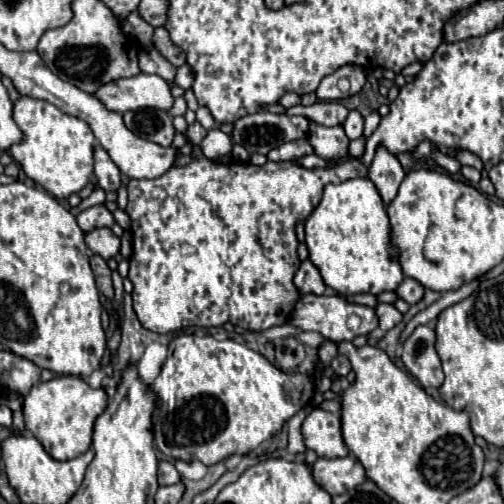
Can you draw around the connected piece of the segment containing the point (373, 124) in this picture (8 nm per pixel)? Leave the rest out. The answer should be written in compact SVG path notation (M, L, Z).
M374 111L364 119L365 123L364 123L363 136L365 136L365 138L369 138L373 134L373 132L378 127L380 120L381 116L378 114L377 111Z

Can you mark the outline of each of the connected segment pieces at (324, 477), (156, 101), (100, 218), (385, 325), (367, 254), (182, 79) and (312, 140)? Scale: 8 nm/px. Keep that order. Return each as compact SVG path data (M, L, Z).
M319 458L313 464L313 478L321 488L325 488L331 496L343 494L365 480L365 468L359 460L345 458Z
M139 74L127 80L115 80L115 84L103 84L93 94L107 110L125 114L135 108L159 108L169 110L173 96L169 84L155 74Z
M97 204L97 206L91 206L83 212L79 212L77 216L77 222L79 222L79 228L83 232L89 232L93 228L101 228L101 226L113 226L115 224L115 218L113 214L107 210L105 204Z
M379 304L375 308L375 312L379 316L379 328L385 330L385 332L391 330L393 326L397 326L401 322L401 318L403 318L403 314L393 304Z
M353 178L341 184L327 184L319 206L305 220L305 244L309 248L309 260L317 266L323 282L331 286L337 294L353 296L361 292L381 294L387 290L397 290L403 282L401 266L391 258L391 230L389 218L385 214L385 204L369 178Z
M183 64L181 68L177 68L177 74L173 78L173 84L179 86L179 88L183 88L183 90L191 88L193 86L193 70L187 64Z
M311 120L311 132L309 132L309 144L313 146L313 152L327 160L329 164L335 164L339 158L349 156L349 138L343 130L343 126L321 126Z

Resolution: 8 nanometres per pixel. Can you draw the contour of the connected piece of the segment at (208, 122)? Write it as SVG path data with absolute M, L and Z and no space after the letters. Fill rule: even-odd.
M200 106L196 113L197 121L206 129L211 130L216 126L214 118L206 107Z

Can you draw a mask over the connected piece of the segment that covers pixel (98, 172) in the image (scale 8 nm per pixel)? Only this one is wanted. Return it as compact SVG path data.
M97 144L93 150L95 156L95 176L99 180L99 186L109 192L109 190L119 190L121 186L121 172L115 166L115 162L109 158L109 154Z

